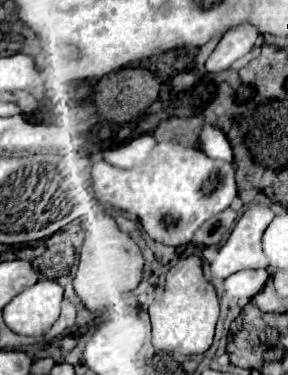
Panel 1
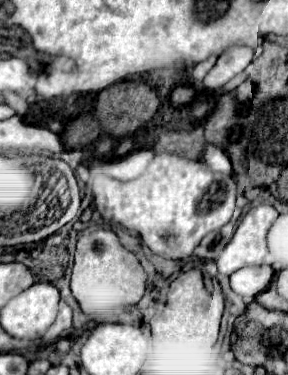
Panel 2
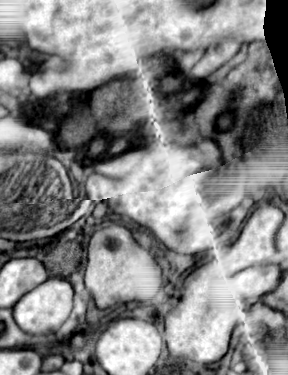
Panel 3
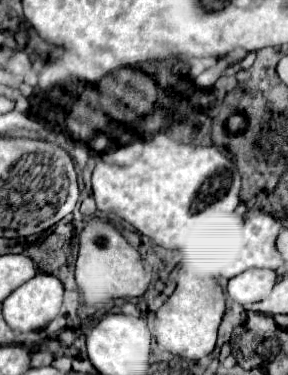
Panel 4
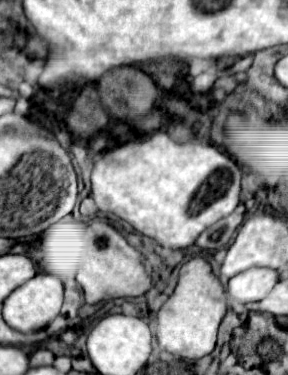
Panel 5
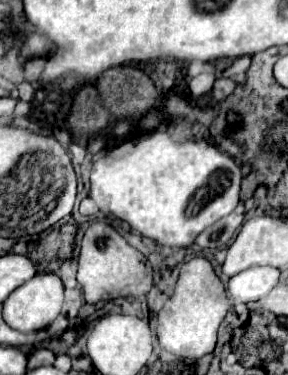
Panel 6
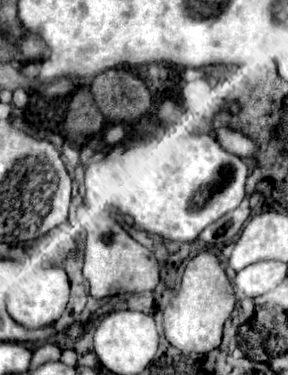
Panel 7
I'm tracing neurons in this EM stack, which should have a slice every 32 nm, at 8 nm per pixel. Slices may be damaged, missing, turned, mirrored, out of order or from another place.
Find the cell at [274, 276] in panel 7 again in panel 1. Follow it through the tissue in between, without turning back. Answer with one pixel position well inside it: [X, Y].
[244, 285]

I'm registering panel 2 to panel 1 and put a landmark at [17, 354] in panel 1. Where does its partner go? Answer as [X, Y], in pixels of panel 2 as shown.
[13, 356]

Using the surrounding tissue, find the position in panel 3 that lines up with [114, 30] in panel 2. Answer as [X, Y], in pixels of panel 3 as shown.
[110, 29]

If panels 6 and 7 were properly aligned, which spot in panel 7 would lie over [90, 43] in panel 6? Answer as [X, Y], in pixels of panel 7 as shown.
[84, 47]

